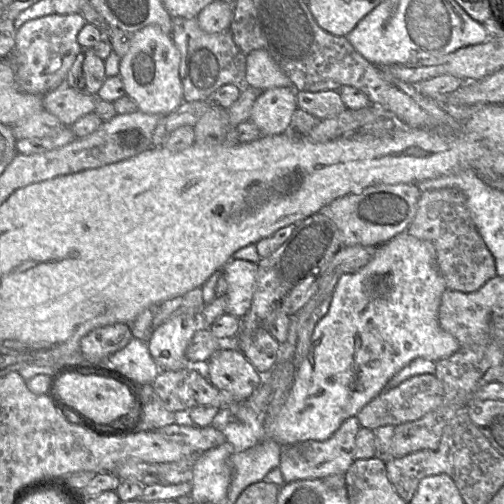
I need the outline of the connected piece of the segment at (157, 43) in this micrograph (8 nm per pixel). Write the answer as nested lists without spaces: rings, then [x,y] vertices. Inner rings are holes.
[[[155,25],[146,26],[135,33],[128,52],[121,58],[119,75],[126,94],[136,102],[138,110],[166,116],[184,102],[180,61],[180,52],[171,34],[164,33]]]

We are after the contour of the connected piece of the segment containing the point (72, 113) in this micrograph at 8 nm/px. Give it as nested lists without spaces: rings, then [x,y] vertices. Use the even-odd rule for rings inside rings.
[[[63,83],[43,97],[45,110],[57,116],[66,126],[71,126],[86,114],[95,111],[98,98],[81,93]]]

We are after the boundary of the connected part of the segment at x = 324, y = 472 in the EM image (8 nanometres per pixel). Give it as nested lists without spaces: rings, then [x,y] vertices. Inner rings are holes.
[[[354,416],[345,420],[341,427],[323,441],[307,440],[281,447],[280,464],[285,483],[305,479],[323,479],[332,474],[346,474],[354,463],[356,435],[361,429],[359,419]]]

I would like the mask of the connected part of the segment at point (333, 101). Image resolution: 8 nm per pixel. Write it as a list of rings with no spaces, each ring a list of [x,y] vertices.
[[[340,90],[296,91],[298,108],[314,115],[320,120],[338,116],[347,110]]]

